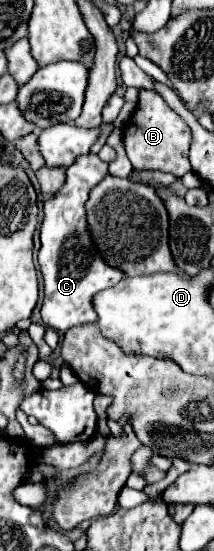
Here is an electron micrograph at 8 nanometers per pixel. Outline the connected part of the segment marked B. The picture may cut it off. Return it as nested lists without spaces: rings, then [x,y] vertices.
[[[140,90],[138,106],[132,112],[130,120],[124,126],[126,138],[126,154],[136,170],[162,170],[176,176],[182,176],[190,172],[188,162],[188,146],[190,146],[190,128],[184,124],[184,120],[168,108],[168,104],[152,90]]]

